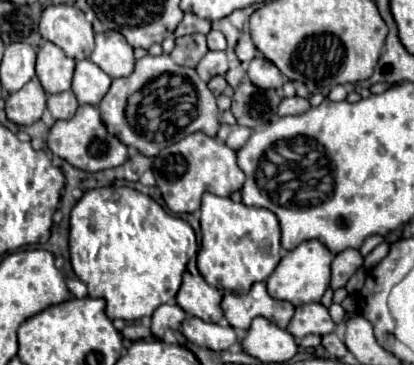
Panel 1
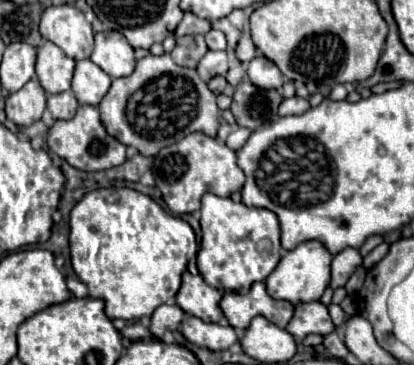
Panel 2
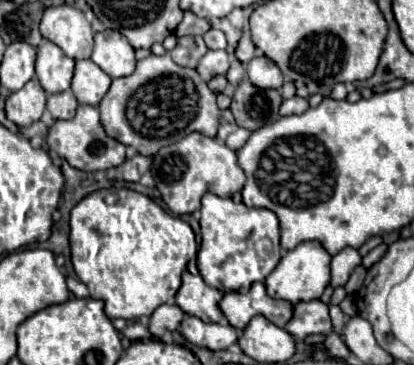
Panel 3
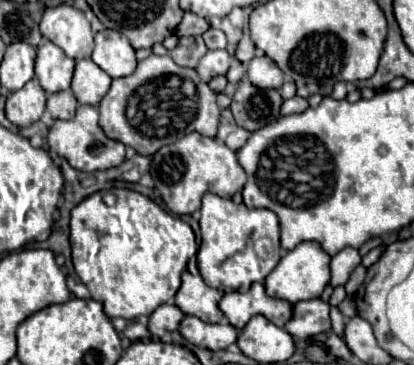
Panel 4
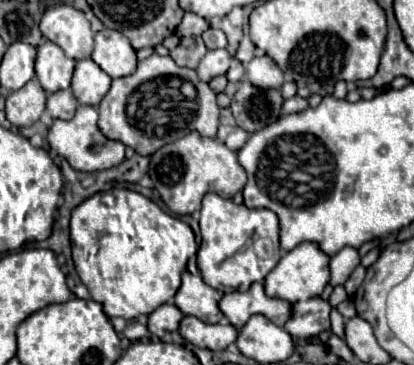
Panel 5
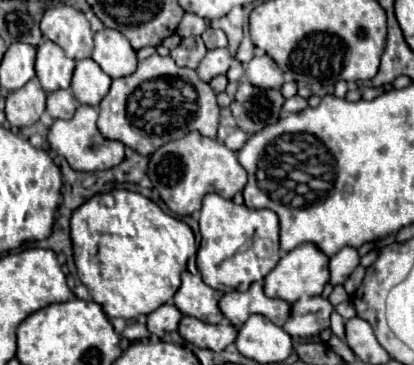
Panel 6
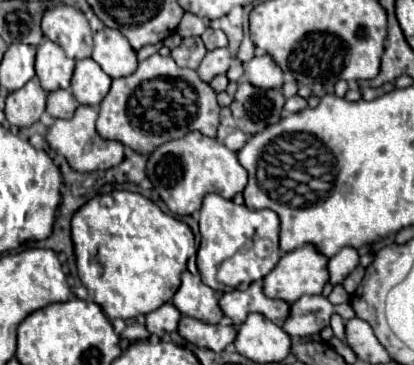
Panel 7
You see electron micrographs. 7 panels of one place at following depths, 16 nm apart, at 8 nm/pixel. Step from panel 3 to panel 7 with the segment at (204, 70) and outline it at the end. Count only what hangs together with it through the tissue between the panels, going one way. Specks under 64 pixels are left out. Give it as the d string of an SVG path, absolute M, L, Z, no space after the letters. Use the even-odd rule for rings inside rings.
M228 48L210 50L210 52L204 56L204 60L200 62L200 66L198 66L196 72L198 72L198 76L200 76L204 82L210 82L214 76L226 74L226 70L228 70L228 66L230 66L230 60L232 60L232 56L230 56Z

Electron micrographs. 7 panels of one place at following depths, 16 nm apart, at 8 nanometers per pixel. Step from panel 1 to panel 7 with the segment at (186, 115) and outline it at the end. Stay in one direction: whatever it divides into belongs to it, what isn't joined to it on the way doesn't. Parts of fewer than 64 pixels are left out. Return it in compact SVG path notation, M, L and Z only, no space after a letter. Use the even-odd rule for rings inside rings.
M152 54L138 64L138 70L126 78L112 80L112 88L100 102L96 128L106 140L118 140L138 154L152 154L158 146L186 136L192 130L216 138L220 106L216 92L198 78L194 70L180 68L170 56Z

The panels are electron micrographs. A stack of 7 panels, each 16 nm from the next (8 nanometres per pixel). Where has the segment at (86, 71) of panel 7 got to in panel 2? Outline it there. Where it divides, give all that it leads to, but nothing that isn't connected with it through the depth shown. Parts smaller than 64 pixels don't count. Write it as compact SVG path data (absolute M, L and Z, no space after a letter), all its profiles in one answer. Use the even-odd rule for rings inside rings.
M92 60L76 62L74 78L72 78L72 92L80 104L98 106L100 100L106 96L112 78L102 72Z

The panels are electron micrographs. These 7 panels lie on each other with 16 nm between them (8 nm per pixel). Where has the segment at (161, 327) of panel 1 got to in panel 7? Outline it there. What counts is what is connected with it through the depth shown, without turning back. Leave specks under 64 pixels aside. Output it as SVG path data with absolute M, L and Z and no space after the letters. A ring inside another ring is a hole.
M164 304L146 316L146 328L152 334L164 336L166 332L174 332L178 328L180 318L182 318L182 314L178 312L178 308L174 304Z

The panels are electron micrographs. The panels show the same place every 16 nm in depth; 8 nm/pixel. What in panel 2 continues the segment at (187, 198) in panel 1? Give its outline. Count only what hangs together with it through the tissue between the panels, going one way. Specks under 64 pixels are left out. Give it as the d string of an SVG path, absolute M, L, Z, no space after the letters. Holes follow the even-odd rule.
M192 132L180 142L162 148L154 156L152 174L166 206L174 214L196 212L200 208L200 198L204 192L212 192L216 196L230 196L244 186L244 172L236 164L236 152L230 150L224 142L220 144L216 138L204 136L202 132Z

